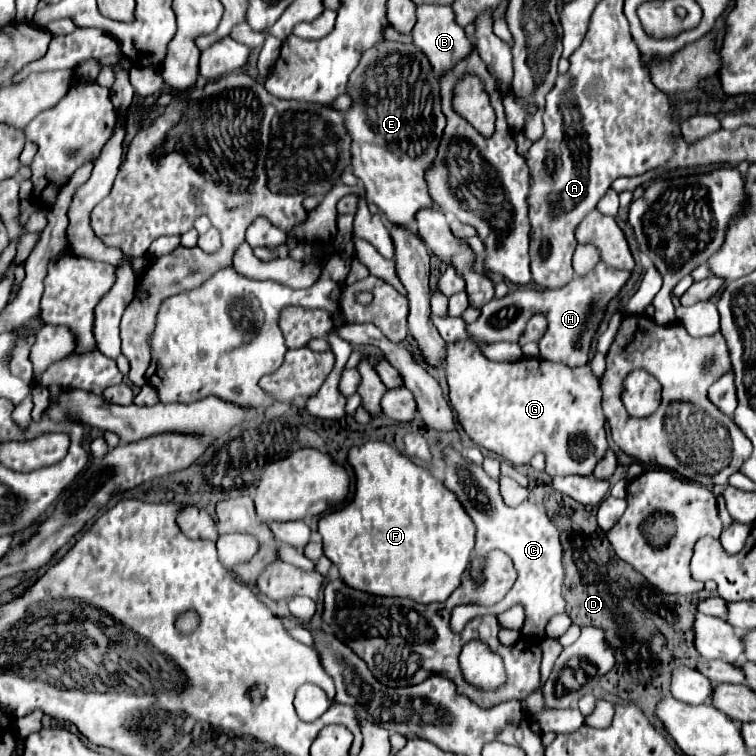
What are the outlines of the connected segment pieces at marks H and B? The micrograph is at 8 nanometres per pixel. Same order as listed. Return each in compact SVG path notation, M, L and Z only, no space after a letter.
M599 261L593 271L589 271L587 275L575 277L569 285L561 289L513 287L503 299L489 301L485 309L481 309L481 317L475 323L467 325L467 331L473 335L475 341L483 341L483 343L513 341L515 343L533 315L545 315L547 331L539 341L541 359L565 363L571 369L581 367L589 361L591 341L605 317L605 309L609 301L619 295L619 291L629 281L629 277L631 277L629 271L619 271Z
M419 5L417 23L411 31L411 37L413 37L413 43L427 55L427 59L437 75L441 75L443 71L453 67L453 63L463 59L473 49L473 43L465 37L463 27L459 27L455 23L453 9L445 7L445 5Z

